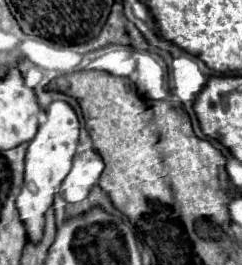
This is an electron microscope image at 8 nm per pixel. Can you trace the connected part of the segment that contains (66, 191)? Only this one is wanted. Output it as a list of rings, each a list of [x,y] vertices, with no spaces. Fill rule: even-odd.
[[[96,149],[76,153],[74,163],[72,163],[72,171],[62,181],[60,195],[68,203],[78,203],[78,201],[86,199],[90,189],[98,183],[102,169],[104,169],[104,161]]]

